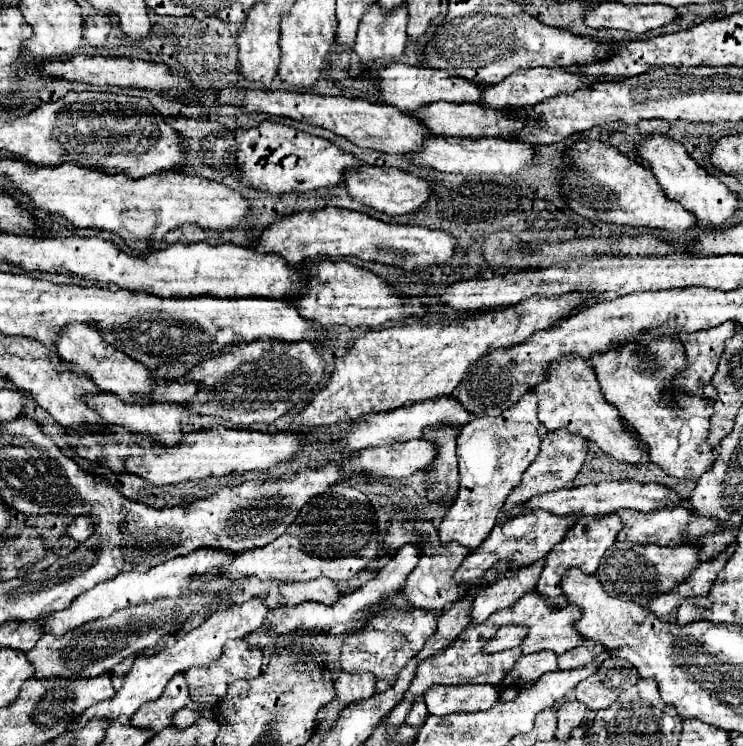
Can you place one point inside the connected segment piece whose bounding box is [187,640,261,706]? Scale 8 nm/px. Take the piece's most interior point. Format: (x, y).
(207, 686)

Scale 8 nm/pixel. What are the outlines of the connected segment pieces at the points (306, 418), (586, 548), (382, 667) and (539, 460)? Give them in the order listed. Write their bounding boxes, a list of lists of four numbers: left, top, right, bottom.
[[297,292,587,426],[537,514,623,606],[341,608,437,692],[505,430,587,508]]

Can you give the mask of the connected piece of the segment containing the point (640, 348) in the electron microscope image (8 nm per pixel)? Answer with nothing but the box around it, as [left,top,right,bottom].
[593,336,715,478]

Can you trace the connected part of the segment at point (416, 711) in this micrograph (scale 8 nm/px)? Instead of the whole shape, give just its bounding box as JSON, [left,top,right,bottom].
[406,700,428,728]

